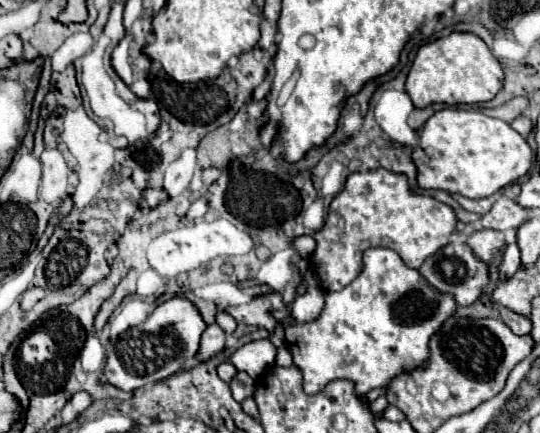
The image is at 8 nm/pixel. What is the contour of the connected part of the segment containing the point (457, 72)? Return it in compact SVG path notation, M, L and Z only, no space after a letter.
M449 33L419 47L407 75L407 93L415 107L429 103L479 103L497 95L503 85L503 69L485 41L473 33Z

